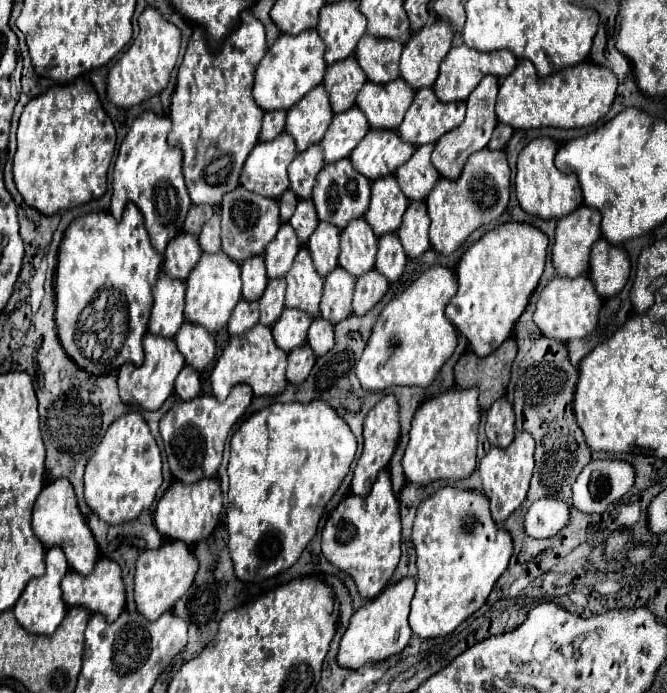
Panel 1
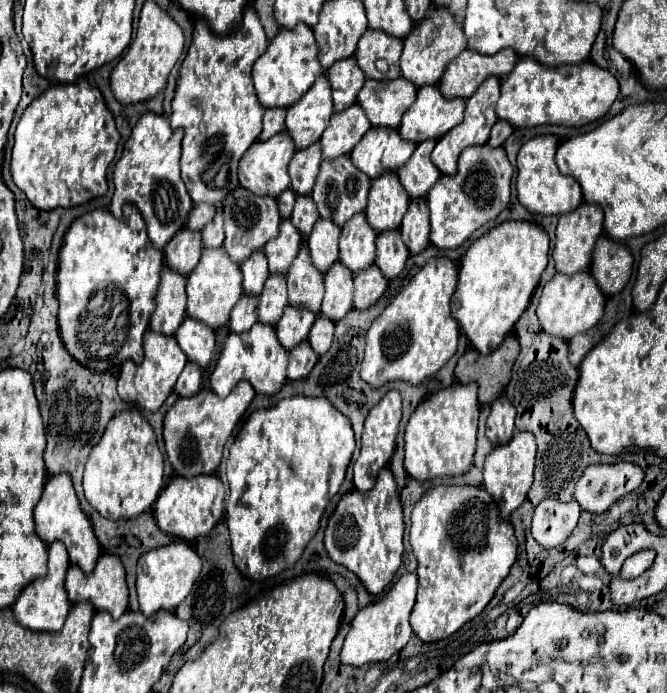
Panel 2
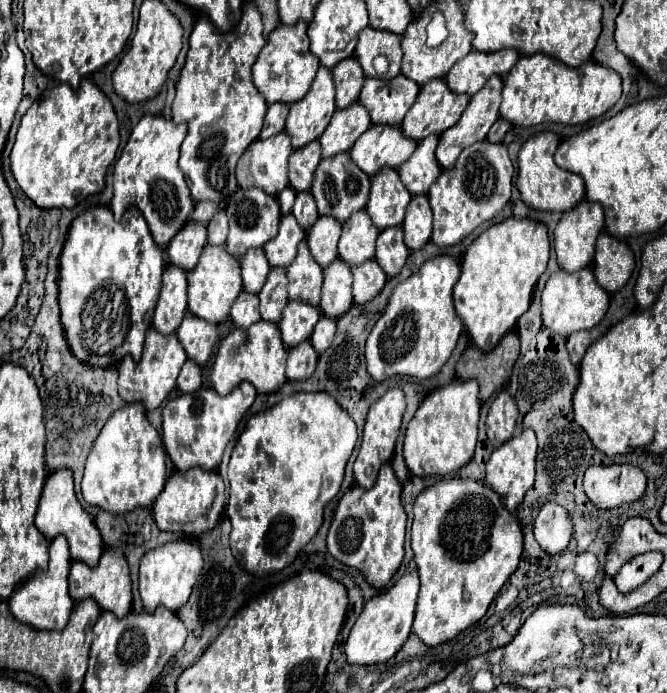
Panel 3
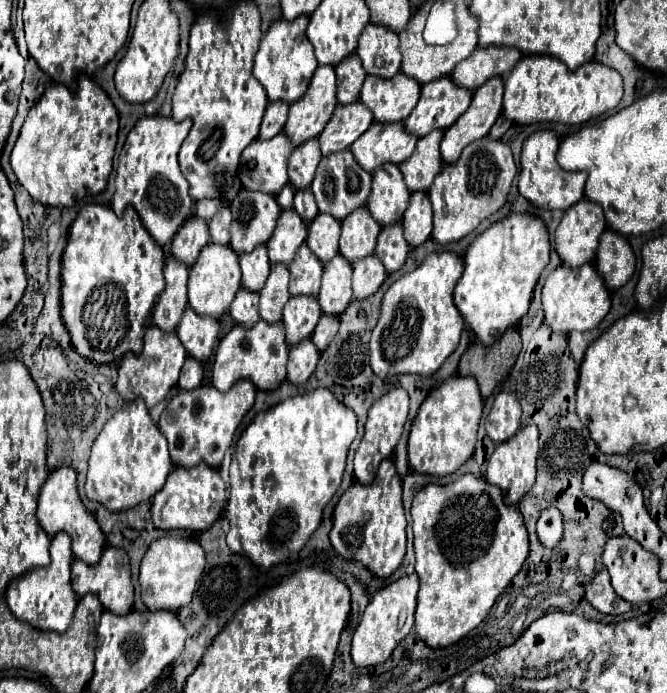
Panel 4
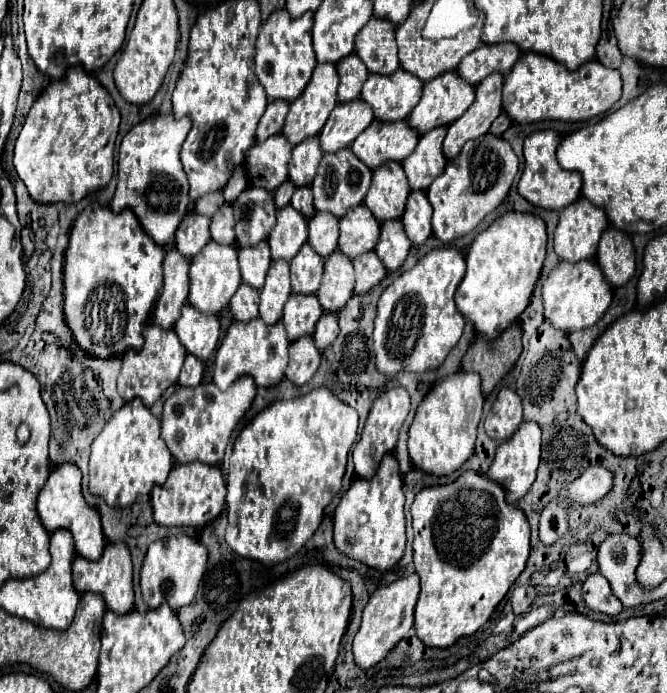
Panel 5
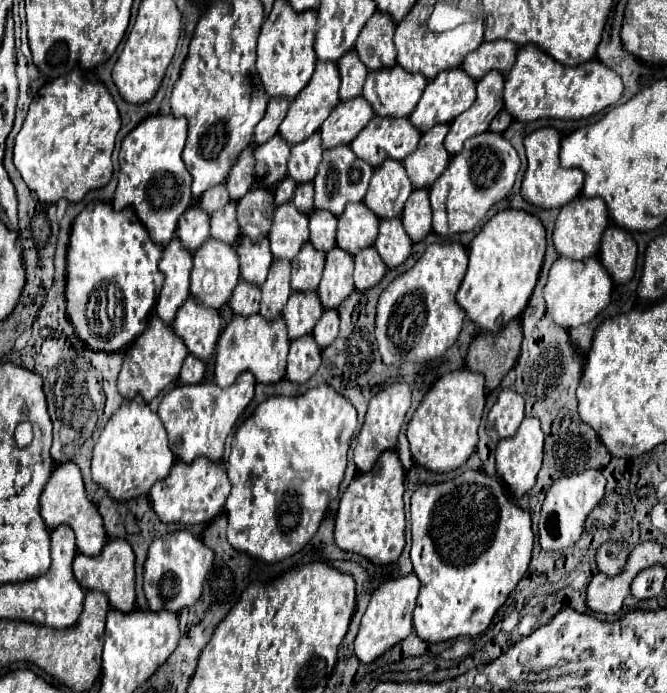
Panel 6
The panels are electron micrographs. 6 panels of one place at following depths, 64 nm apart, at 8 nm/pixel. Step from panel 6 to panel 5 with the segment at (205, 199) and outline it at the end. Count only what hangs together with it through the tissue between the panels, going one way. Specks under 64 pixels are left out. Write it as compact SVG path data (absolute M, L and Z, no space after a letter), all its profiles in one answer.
M212 192L208 196L202 196L200 200L196 200L196 212L204 214L204 216L212 216L214 212L220 210L220 206L224 204L224 194L222 192Z

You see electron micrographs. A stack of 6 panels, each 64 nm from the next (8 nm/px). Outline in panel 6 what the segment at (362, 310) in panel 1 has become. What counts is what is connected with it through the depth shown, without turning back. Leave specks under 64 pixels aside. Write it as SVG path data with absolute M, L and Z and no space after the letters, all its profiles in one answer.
M364 248L360 250L356 256L356 268L354 268L354 282L356 282L356 290L368 290L372 286L376 286L382 276L386 274L386 264L382 262L382 258L378 256L378 252L374 248Z

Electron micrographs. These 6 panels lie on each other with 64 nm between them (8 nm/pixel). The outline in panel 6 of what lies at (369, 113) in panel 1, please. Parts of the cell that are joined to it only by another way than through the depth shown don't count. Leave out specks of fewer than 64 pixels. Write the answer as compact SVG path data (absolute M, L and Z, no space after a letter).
M398 64L392 68L370 70L362 96L372 104L378 116L410 116L416 108L428 80L404 72Z

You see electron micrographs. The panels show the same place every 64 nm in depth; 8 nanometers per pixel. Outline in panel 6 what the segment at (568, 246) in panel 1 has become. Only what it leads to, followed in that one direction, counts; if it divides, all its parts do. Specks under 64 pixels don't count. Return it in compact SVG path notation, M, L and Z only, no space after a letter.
M580 194L578 198L574 198L572 202L560 208L554 234L552 234L554 248L558 250L560 256L566 256L570 260L584 260L588 256L596 256L600 248L600 236L608 224L610 224L610 216L608 216L608 206L604 204L604 200L586 198Z

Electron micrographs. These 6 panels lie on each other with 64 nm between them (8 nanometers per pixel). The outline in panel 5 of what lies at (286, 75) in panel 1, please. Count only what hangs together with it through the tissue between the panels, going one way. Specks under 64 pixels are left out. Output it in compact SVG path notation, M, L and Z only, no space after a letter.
M280 8L280 12L272 12L272 16L260 28L254 64L254 72L270 100L296 100L304 92L306 84L310 82L312 70L316 68L316 58L312 50L312 12L306 12L300 18L288 16L284 8Z

